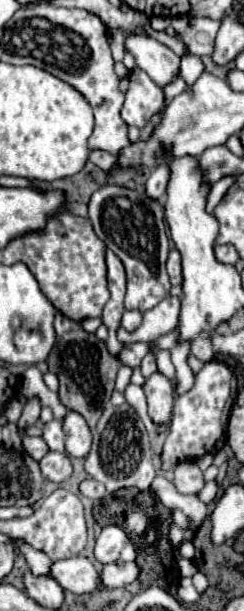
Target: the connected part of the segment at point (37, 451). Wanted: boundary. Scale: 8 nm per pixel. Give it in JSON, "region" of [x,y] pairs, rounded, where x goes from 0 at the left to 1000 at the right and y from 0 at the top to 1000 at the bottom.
{"region":[[[119,712],[94,715],[94,735],[102,735],[143,755],[160,755],[160,751],[201,738],[201,732],[193,732],[193,725],[184,725],[176,715],[119,715]]]}

